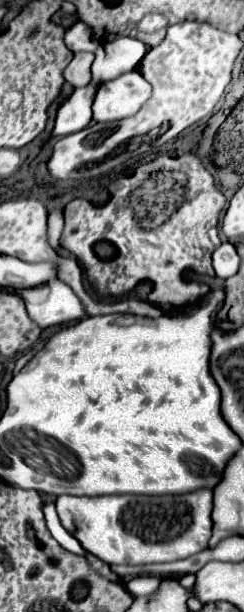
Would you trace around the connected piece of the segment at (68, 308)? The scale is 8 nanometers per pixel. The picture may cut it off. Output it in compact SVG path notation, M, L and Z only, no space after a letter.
M53 279L47 283L47 289L49 293L41 303L37 303L37 287L19 291L19 297L25 301L29 317L41 329L85 317L85 307L69 285L59 279Z

